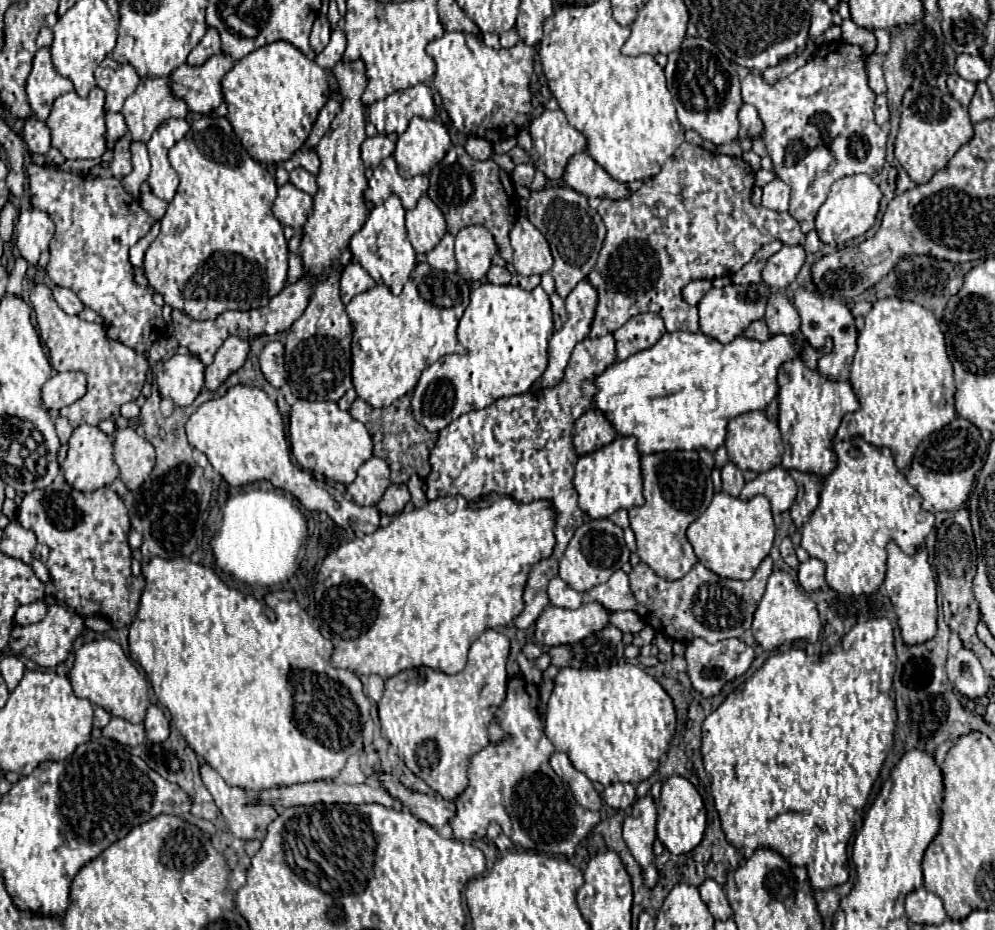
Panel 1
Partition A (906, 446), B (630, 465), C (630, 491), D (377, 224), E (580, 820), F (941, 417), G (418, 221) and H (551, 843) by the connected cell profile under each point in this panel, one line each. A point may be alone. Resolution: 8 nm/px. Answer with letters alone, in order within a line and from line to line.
A F
B C
D
E H
G

